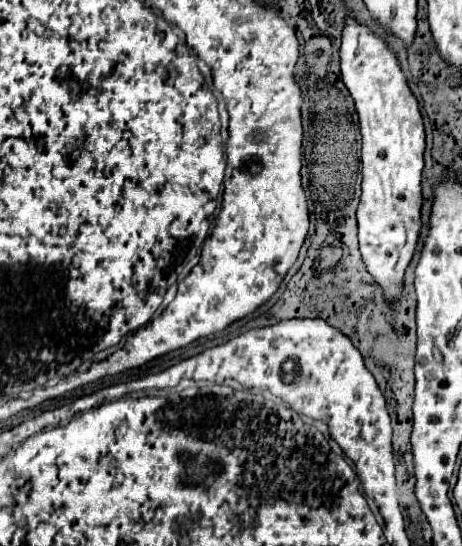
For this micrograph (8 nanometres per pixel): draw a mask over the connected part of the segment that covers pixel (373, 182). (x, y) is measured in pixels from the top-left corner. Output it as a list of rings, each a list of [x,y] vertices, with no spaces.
[[[352,16],[344,18],[342,28],[342,46],[340,46],[340,72],[342,82],[354,98],[356,112],[360,116],[362,132],[362,196],[358,204],[358,238],[360,252],[366,262],[368,272],[384,288],[388,302],[396,300],[402,292],[402,278],[412,254],[416,250],[416,240],[420,232],[420,208],[422,208],[422,190],[420,176],[424,168],[424,124],[418,108],[418,100],[410,92],[406,78],[400,70],[398,56],[388,48],[388,44],[378,38],[368,26],[358,24]]]

